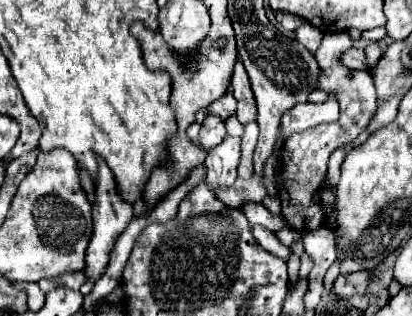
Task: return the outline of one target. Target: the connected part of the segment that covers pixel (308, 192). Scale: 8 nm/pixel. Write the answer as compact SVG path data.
M346 31L326 33L314 54L319 67L322 67L320 77L318 78L318 89L336 96L338 103L340 103L340 119L338 119L336 123L320 123L318 127L312 127L310 131L294 133L294 135L290 135L290 137L284 141L284 145L282 145L282 159L284 159L284 165L282 165L282 169L278 171L278 189L280 189L280 199L282 199L282 217L286 219L288 227L298 229L298 231L312 231L312 229L318 229L318 227L326 225L326 217L324 217L320 205L314 203L314 195L320 191L320 187L322 187L324 181L326 181L328 157L330 157L330 153L336 151L338 147L352 143L352 141L366 129L366 125L370 123L370 119L372 119L372 115L374 115L374 111L376 111L376 89L374 89L374 83L372 83L370 73L365 70L348 69L348 67L344 66L340 61L342 53L352 46L353 41Z

